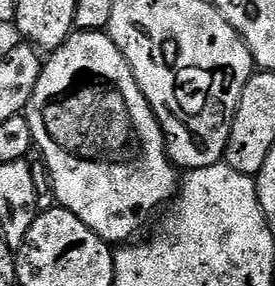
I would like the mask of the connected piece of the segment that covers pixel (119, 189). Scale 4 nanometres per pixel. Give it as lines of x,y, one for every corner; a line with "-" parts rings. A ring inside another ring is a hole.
74,30
69,40
44,60
41,76
35,85
33,96
27,108
27,118
31,125
36,150
38,152
41,150
40,158
45,162
49,170
52,198
57,198
54,200
60,206
66,207
71,213
75,213
75,217
79,217
79,221
83,221
83,225
87,225
87,229
94,231
105,243
124,245
130,242
136,236
133,234
157,210
160,212
176,196
179,186
179,171
173,162
169,160
169,151
165,148
165,134
161,132
161,126
155,117
155,113
149,108
147,97
143,97
143,93
131,73
131,65
125,60
123,53
115,45
115,41
111,41
111,37
105,31

